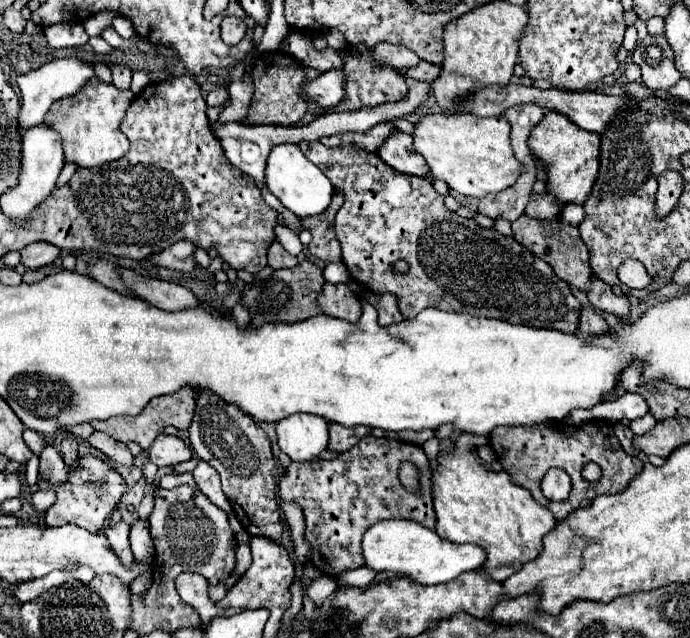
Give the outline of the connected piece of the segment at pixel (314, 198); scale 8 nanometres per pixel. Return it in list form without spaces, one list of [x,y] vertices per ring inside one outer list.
[[[279,144],[271,150],[267,158],[265,178],[267,178],[267,188],[281,200],[281,204],[285,204],[285,208],[289,208],[299,218],[317,216],[325,212],[335,192],[331,180],[313,162],[309,162],[303,156],[297,144]]]

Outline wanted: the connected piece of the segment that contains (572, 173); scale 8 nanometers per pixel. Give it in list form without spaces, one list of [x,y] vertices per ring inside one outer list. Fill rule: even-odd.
[[[547,112],[543,120],[531,130],[529,150],[539,160],[547,174],[547,192],[555,196],[557,204],[583,204],[593,188],[599,170],[599,144],[601,138],[595,132],[581,130],[557,112]]]

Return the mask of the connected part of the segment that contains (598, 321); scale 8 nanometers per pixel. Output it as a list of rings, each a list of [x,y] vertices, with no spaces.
[[[583,308],[581,310],[581,314],[579,314],[579,332],[595,336],[595,334],[605,334],[607,330],[609,330],[609,326],[597,310],[593,310],[593,308]]]

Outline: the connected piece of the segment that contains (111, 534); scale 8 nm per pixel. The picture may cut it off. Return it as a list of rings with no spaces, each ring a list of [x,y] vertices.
[[[117,522],[115,526],[105,530],[105,536],[111,542],[111,548],[119,556],[119,560],[123,560],[123,566],[131,568],[131,564],[135,560],[133,560],[133,554],[129,550],[129,526],[125,522]]]

